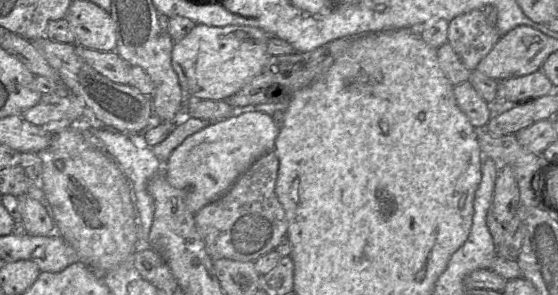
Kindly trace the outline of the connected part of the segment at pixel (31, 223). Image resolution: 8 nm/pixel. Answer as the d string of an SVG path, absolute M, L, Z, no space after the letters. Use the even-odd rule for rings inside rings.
M28 194L17 196L21 221L27 234L32 236L49 236L55 232L55 224L48 211L38 200Z

